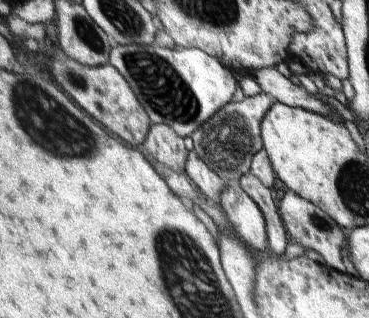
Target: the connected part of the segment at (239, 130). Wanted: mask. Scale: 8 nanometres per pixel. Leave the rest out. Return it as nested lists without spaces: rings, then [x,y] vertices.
[[[262,92],[256,96],[245,97],[240,102],[231,101],[222,106],[214,117],[189,135],[194,142],[193,150],[198,154],[198,158],[223,180],[236,182],[242,179],[250,171],[254,154],[262,149],[260,122],[272,104],[274,100]]]

